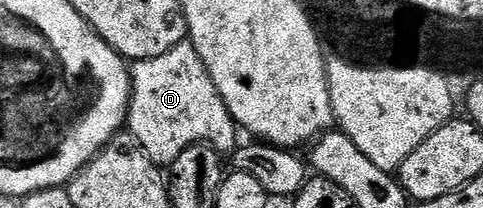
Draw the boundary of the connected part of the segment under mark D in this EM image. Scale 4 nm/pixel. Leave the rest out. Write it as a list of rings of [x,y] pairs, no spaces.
[[[180,42],[175,48],[171,48],[171,52],[163,52],[163,56],[132,63],[131,77],[133,91],[129,93],[127,130],[133,141],[141,145],[143,152],[147,152],[147,156],[155,165],[162,168],[172,167],[179,152],[183,152],[188,146],[208,144],[218,152],[232,152],[237,149],[239,127],[234,122],[223,96],[219,96],[219,88],[215,88],[192,42]]]

